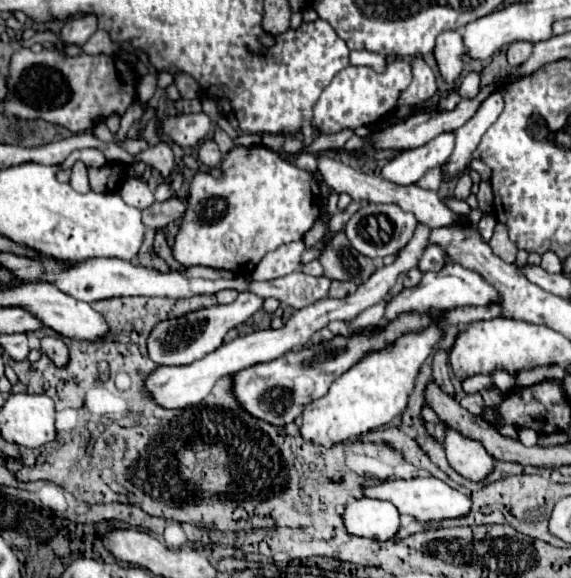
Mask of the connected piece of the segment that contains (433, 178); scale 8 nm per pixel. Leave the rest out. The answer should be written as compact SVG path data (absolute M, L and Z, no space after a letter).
M434 168L434 170L428 170L426 174L424 174L424 178L420 178L418 182L416 182L420 188L430 188L430 190L434 190L434 192L438 192L438 188L440 188L440 184L442 184L442 176L440 176L440 168Z

